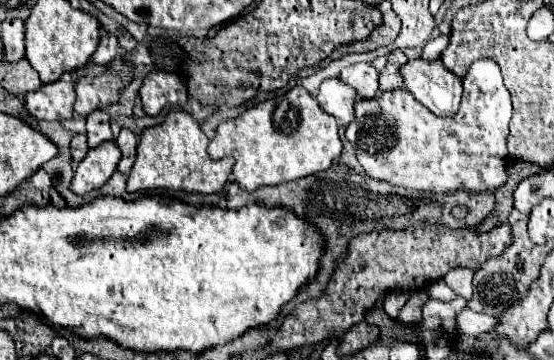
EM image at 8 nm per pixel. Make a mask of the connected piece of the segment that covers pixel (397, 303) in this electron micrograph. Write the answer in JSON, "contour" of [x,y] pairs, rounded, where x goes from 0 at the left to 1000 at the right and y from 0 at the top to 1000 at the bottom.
{"contour":[[[717,808],[717,814],[709,814],[709,819],[699,819],[699,831],[695,831],[695,842],[691,842],[695,869],[699,869],[702,881],[717,886],[717,875],[720,875],[720,864],[727,858],[727,847],[735,842],[735,831],[738,831],[738,814],[731,814],[731,808]]]}

